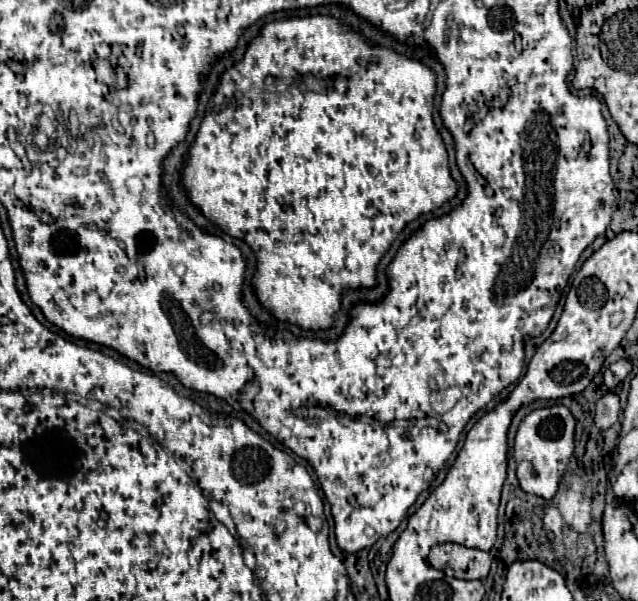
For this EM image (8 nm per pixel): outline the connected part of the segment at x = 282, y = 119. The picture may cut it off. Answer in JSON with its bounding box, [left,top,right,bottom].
[184,16,456,330]

